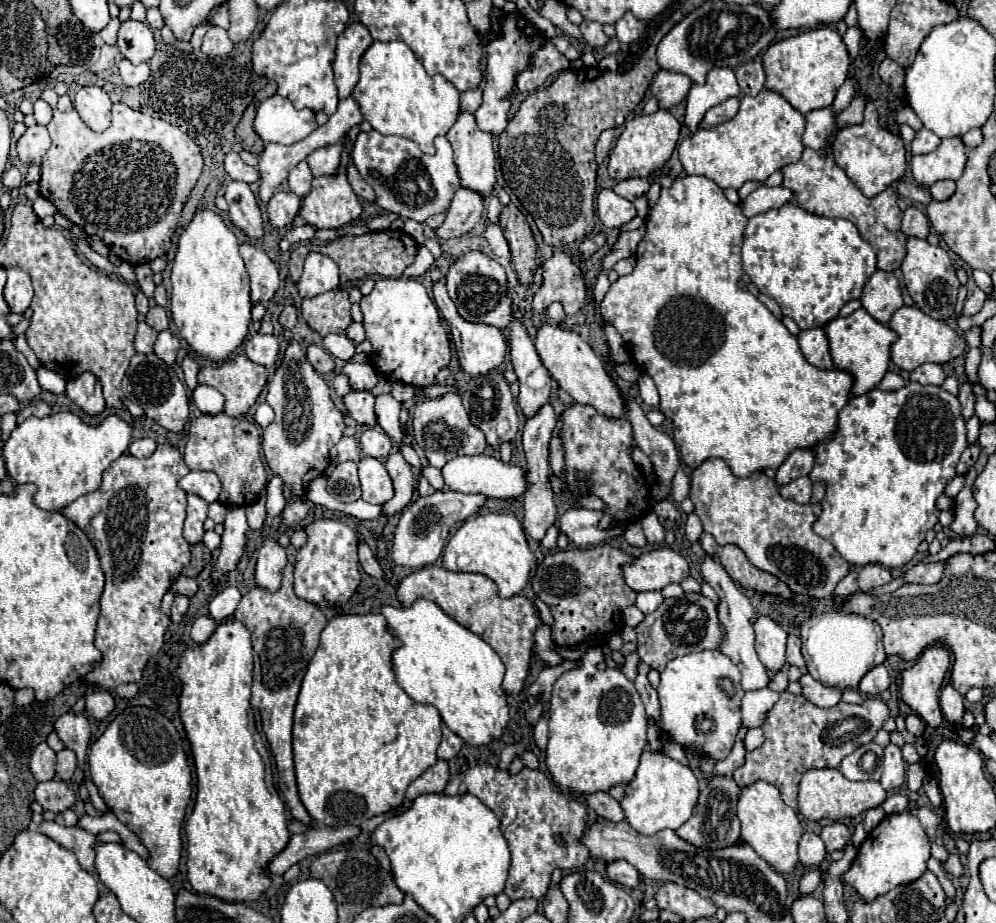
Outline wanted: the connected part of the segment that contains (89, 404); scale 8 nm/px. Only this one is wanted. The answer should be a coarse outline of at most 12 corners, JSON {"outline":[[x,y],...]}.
{"outline":[[93,374],[67,382],[67,396],[89,416],[105,410]]}

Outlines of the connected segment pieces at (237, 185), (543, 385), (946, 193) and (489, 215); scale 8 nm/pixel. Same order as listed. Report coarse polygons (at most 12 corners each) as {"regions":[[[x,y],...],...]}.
{"regions":[[[229,182],[231,222],[249,238],[263,236],[259,204],[245,182]],[[513,304],[509,348],[525,418],[549,402],[551,374],[541,364]],[[953,180],[934,183],[929,190],[935,200],[947,200],[956,190]],[[495,196],[487,198],[485,218],[497,224],[501,204]]]}

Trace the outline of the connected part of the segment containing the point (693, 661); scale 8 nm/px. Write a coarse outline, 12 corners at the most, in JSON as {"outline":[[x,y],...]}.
{"outline":[[719,650],[671,660],[663,734],[724,760],[741,726],[741,672]]}

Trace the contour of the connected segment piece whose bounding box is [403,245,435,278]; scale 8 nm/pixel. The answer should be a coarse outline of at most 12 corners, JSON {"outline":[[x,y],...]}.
{"outline":[[420,245],[414,262],[404,270],[409,278],[421,276],[434,263],[431,252]]}

